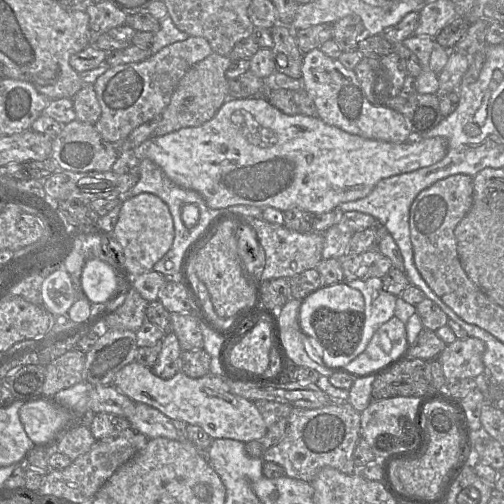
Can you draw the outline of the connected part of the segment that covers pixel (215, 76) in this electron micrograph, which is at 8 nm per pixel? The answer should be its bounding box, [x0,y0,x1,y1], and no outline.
[153,52,232,137]

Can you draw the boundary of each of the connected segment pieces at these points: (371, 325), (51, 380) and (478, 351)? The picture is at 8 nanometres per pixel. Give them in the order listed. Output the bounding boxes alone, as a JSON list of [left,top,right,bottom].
[[299,279,397,368],[41,349,85,396],[439,338,485,381]]

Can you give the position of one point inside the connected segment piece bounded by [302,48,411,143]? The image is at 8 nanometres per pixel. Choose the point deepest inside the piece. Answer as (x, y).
(338, 95)

